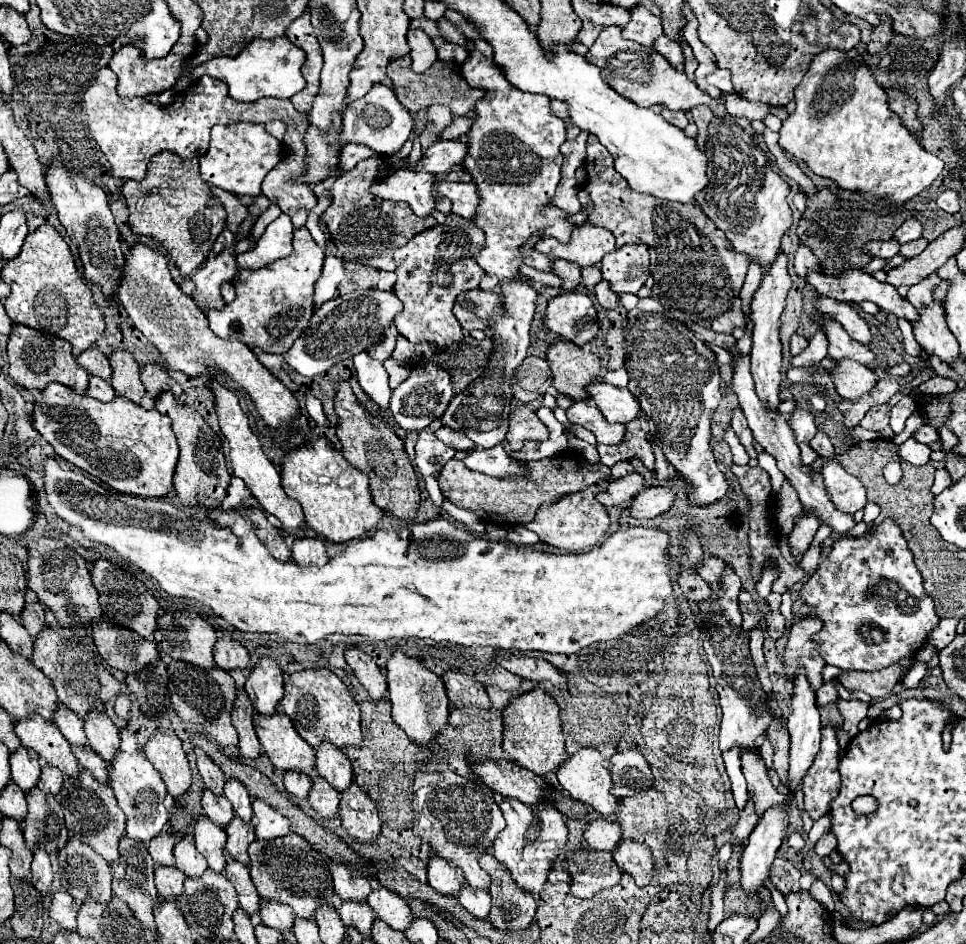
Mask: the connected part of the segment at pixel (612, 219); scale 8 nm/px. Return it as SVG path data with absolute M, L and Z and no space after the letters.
M595 136L587 138L587 158L583 162L583 168L587 170L587 180L583 188L589 192L589 198L595 204L589 214L589 224L601 226L613 232L615 246L623 246L631 242L647 244L649 270L651 270L651 276L655 278L653 296L663 300L667 306L685 312L689 320L705 328L711 328L715 332L731 332L733 328L745 328L745 314L741 312L739 290L745 282L749 258L729 248L725 234L719 228L715 228L715 224L707 216L701 214L697 204L681 204L681 202L659 200L649 194L637 194L635 190L629 188L629 184L625 184L625 178L615 172L613 158L609 156L609 152L605 152L605 146Z

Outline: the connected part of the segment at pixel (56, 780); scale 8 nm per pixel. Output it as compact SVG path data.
M43 764L41 776L39 776L39 782L37 782L37 788L43 790L43 792L49 792L49 794L57 794L61 790L61 784L63 784L61 770L55 768L55 766Z

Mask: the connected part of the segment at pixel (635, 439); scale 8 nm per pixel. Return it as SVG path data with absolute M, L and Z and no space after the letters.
M633 418L633 422L627 422L625 426L627 426L625 444L611 446L598 444L599 460L607 466L607 464L615 464L619 460L639 458L647 470L655 472L655 454L651 448L649 432L645 428L645 418Z

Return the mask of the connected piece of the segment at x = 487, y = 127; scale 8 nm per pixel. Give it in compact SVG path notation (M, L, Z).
M447 10L444 16L457 28L463 32L467 38L473 40L473 50L469 52L467 60L461 66L463 78L467 80L467 84L471 88L481 88L485 94L481 100L477 100L475 104L475 120L471 130L467 132L467 156L463 160L465 170L473 176L473 182L477 184L477 192L479 192L479 206L477 206L477 214L473 218L473 222L485 232L485 244L483 250L477 254L477 264L481 268L485 268L487 274L497 276L499 280L505 278L519 278L525 280L519 274L519 266L527 264L533 266L537 270L543 272L551 272L551 260L545 254L539 254L537 250L531 252L529 258L521 256L521 244L537 230L543 230L543 236L555 236L557 240L569 240L569 230L573 228L567 220L565 220L565 212L549 206L551 196L555 194L555 188L561 180L561 164L563 164L563 156L559 152L559 146L565 142L565 124L563 120L557 120L557 116L551 114L549 110L549 98L541 96L541 94L525 94L517 88L513 88L503 72L493 64L493 50L489 48L489 44L485 40L479 38L477 28L473 28L471 23L467 22L461 14L454 10Z

